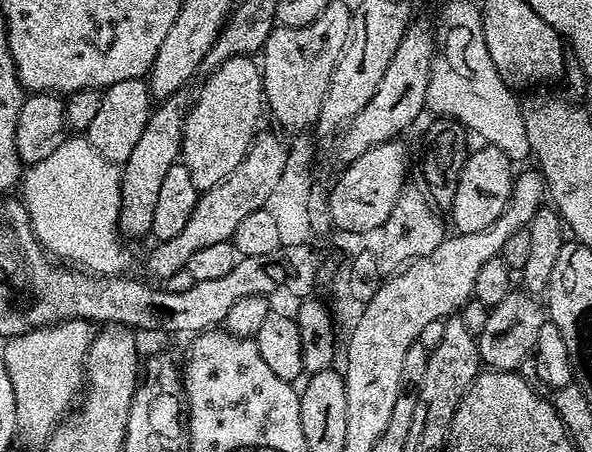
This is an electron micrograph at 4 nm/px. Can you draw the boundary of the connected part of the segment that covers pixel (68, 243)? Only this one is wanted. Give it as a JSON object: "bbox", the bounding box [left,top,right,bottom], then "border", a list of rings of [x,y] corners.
{"bbox":[20,136,129,275],"border":[[[66,136],[65,142],[52,155],[24,170],[20,189],[35,235],[46,253],[94,275],[121,275],[128,270],[125,268],[129,265],[129,249],[124,245],[126,242],[119,228],[121,171],[91,147],[88,136]]]}

